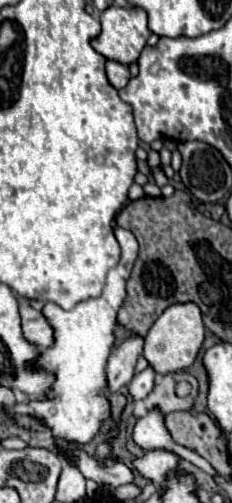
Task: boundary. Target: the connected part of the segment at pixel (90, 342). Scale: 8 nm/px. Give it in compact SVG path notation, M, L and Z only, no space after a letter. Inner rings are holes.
M114 228L114 234L122 248L122 258L116 268L108 272L106 286L98 298L88 298L78 302L72 310L62 310L58 304L48 302L44 306L44 316L56 332L56 344L40 354L36 366L46 368L56 374L52 386L54 398L32 400L30 408L36 418L42 418L50 428L54 438L66 438L70 442L88 444L104 418L110 416L110 404L106 400L106 360L114 344L116 312L126 298L126 280L132 272L134 260L138 258L138 240L130 230ZM54 410L54 412L50 412Z

